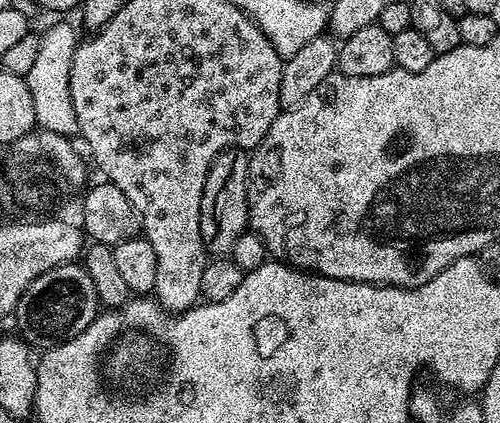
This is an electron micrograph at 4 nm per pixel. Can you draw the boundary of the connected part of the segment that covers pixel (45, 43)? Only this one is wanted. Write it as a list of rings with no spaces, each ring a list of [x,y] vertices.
[[[56,23],[39,36],[40,50],[36,55],[35,65],[24,78],[32,95],[35,124],[48,133],[62,136],[75,136],[78,133],[75,107],[71,97],[71,65],[72,55],[78,42],[73,27],[68,23]]]

